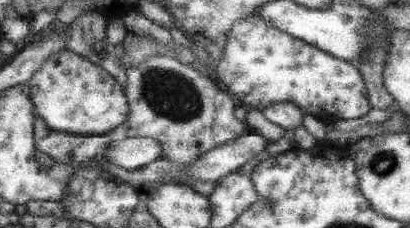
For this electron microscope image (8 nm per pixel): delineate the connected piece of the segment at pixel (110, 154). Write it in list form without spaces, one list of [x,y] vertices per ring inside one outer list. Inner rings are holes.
[[[122,138],[112,140],[110,148],[102,152],[102,158],[110,160],[124,170],[138,170],[162,156],[162,146],[152,138]]]

